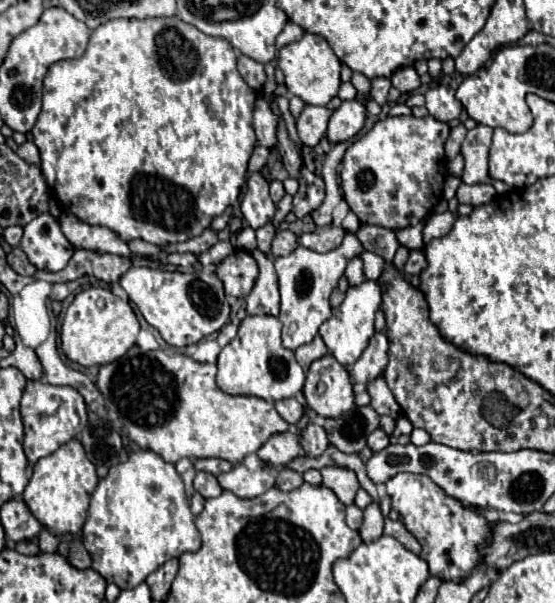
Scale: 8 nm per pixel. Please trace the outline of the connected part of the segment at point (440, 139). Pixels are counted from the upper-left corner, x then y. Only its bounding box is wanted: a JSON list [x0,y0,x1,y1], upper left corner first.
[341,117,449,229]

